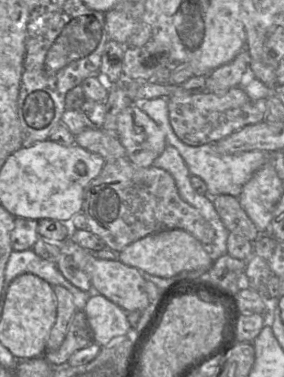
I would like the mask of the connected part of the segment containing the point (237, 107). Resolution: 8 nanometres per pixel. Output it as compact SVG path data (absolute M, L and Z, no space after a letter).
M239 86L223 95L207 91L197 94L175 92L167 100L170 124L177 137L190 146L216 143L245 126L260 123L265 120L267 111L265 99L252 100Z

